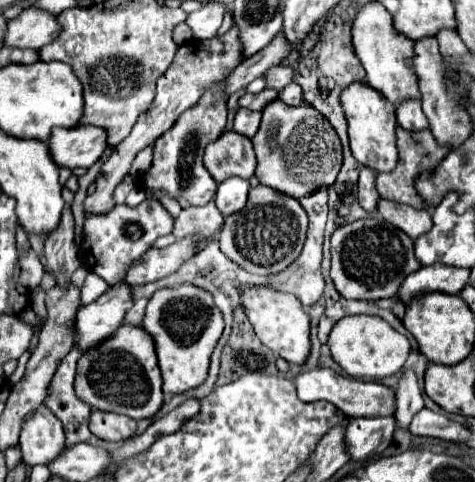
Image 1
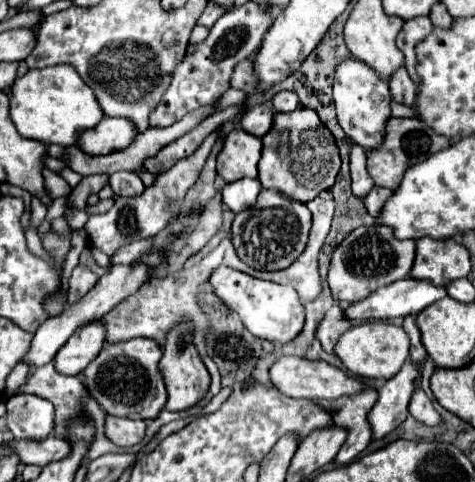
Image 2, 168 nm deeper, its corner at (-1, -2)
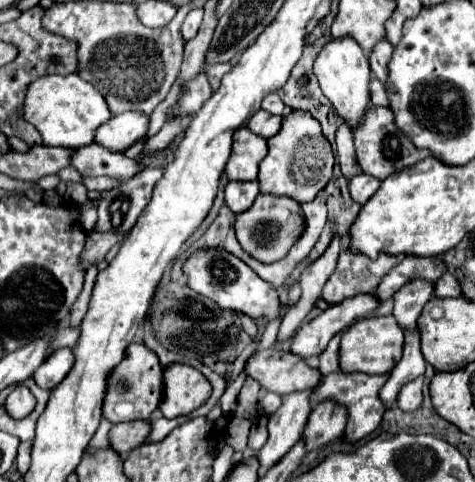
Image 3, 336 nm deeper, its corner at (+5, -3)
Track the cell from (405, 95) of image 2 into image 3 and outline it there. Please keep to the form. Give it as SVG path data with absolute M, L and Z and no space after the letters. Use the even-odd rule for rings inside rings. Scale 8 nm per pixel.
M387 39L377 41L377 47L373 47L373 51L369 53L371 71L379 81L387 81L387 63L391 59L391 53L393 53L393 45Z

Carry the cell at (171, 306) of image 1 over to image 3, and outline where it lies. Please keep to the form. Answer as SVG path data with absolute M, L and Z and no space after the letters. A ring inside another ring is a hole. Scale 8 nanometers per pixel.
M173 363L165 369L165 395L159 405L167 419L189 415L211 395L211 383L189 365Z

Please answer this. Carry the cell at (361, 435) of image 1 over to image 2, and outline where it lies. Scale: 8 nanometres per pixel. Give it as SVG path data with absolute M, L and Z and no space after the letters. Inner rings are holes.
M409 360L403 364L399 374L389 378L379 390L377 390L377 402L367 414L369 426L373 430L373 440L385 438L389 432L393 432L405 418L407 418L407 406L409 398L413 396L413 380L419 374L419 366L411 364Z

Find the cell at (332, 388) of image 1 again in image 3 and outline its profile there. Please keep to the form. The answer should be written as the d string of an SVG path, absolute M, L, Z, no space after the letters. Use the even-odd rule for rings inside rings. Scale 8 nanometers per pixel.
M263 349L245 361L247 377L255 379L263 389L285 395L315 387L321 381L319 369L309 367L303 359L281 349Z

